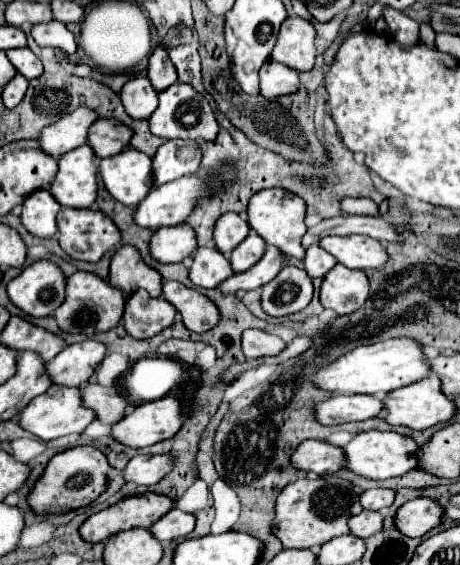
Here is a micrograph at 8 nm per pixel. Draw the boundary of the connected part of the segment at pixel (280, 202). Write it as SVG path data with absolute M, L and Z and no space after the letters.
M267 188L267 190L259 190L257 194L251 196L249 206L247 206L247 222L249 226L271 246L279 248L283 254L295 256L295 258L303 258L305 256L305 248L301 244L303 234L307 232L305 226L305 202L299 200L299 196L295 196L293 192L287 192L283 188Z

